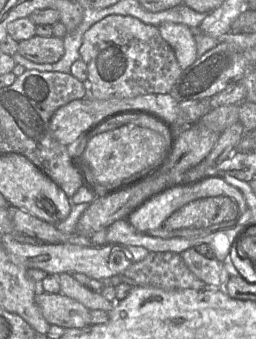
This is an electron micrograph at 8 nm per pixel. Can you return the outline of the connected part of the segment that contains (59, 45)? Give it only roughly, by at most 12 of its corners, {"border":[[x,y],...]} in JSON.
{"border":[[34,35],[18,53],[37,64],[64,55],[63,38]]}

